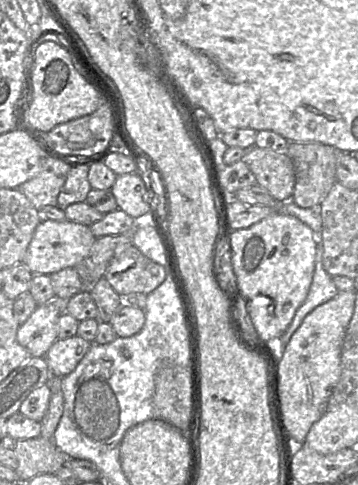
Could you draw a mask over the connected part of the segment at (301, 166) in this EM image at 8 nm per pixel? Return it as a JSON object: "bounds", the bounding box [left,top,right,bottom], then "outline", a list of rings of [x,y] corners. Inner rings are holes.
{"bounds":[287,142,337,208],"outline":[[[289,142],[287,154],[295,171],[292,201],[302,208],[319,207],[337,182],[336,149],[319,142]]]}

